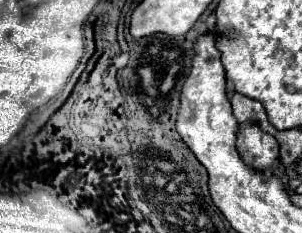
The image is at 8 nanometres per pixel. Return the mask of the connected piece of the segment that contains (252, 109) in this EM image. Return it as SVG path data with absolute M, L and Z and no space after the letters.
M231 89L231 105L233 105L233 115L237 117L239 123L243 121L249 121L249 117L255 117L255 115L265 115L263 113L263 105L259 101L253 101L253 99L247 99L245 95L237 93L235 89Z

